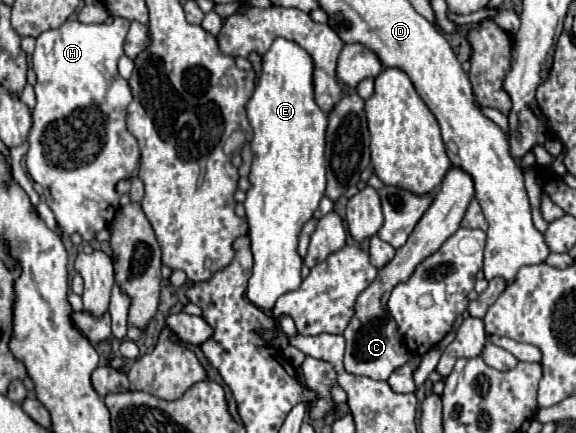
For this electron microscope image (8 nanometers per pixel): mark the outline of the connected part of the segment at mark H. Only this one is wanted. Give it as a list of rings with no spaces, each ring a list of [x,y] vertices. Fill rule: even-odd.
[[[114,17],[114,21],[112,21],[110,25],[106,25],[106,23],[84,25],[84,23],[76,21],[76,19],[68,19],[62,27],[44,31],[44,33],[36,39],[36,49],[34,49],[34,53],[32,53],[32,67],[34,67],[34,71],[36,71],[38,81],[36,81],[36,87],[34,87],[34,91],[36,91],[36,107],[34,107],[34,111],[32,111],[34,123],[32,123],[32,129],[30,129],[30,135],[28,135],[28,145],[30,145],[30,149],[28,149],[28,153],[26,153],[26,169],[28,169],[30,177],[32,177],[36,183],[40,183],[40,185],[44,187],[44,191],[46,191],[46,193],[44,193],[44,201],[46,201],[48,207],[54,211],[56,221],[58,221],[58,227],[60,227],[64,233],[68,233],[68,235],[78,233],[78,235],[82,237],[82,241],[92,241],[92,239],[96,237],[98,231],[106,229],[106,227],[112,223],[112,219],[114,219],[114,215],[116,215],[116,209],[118,209],[118,205],[120,205],[120,197],[118,197],[118,193],[116,193],[116,183],[118,183],[120,179],[130,179],[132,173],[134,173],[134,169],[136,169],[136,165],[138,165],[138,161],[140,161],[138,143],[136,143],[134,135],[132,135],[132,133],[128,131],[128,127],[126,127],[126,115],[128,115],[128,105],[130,105],[130,101],[132,101],[132,91],[130,91],[128,81],[122,79],[122,77],[118,75],[118,69],[116,69],[120,55],[124,55],[124,39],[126,39],[126,33],[128,33],[128,25],[130,25],[130,23],[128,23],[126,19],[122,19],[122,17]],[[44,143],[62,143],[62,155],[46,155]],[[48,157],[70,157],[70,169],[52,165]]]

